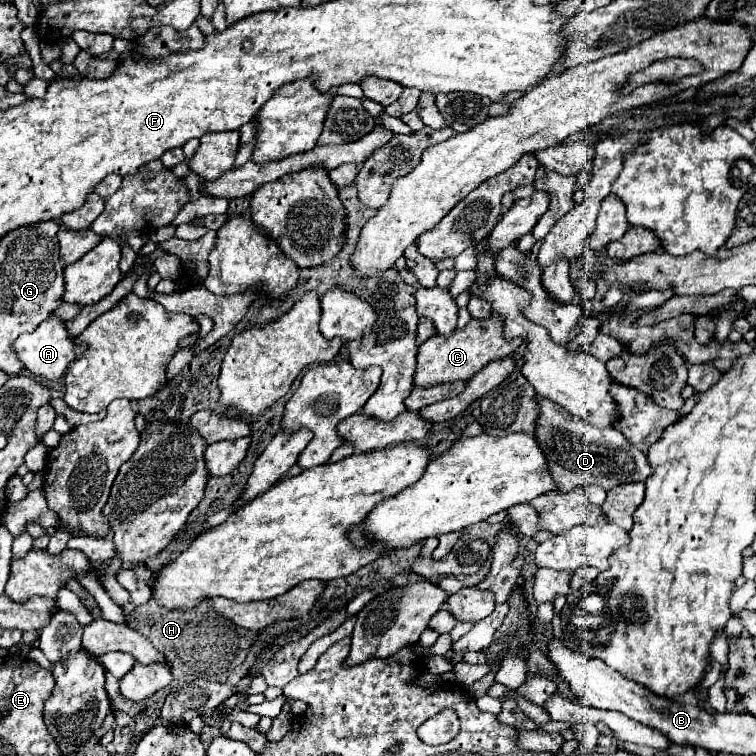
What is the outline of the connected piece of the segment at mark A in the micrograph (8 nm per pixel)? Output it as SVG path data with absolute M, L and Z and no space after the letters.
M49 318L49 320L41 322L41 326L39 326L35 332L31 332L31 334L21 334L21 338L17 338L17 340L13 342L13 352L15 352L17 358L23 362L25 370L31 372L33 376L39 376L39 378L49 380L49 382L59 380L59 378L65 374L69 362L73 362L77 356L81 356L83 350L85 350L85 346L77 344L75 340L71 340L71 338L67 336L65 322L61 322L61 320L57 320L57 318Z

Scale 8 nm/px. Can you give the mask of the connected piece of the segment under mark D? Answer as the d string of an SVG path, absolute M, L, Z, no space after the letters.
M537 396L539 416L535 420L535 440L547 458L547 468L551 478L559 488L577 488L587 484L599 484L603 490L611 490L613 486L625 482L643 482L649 476L647 456L637 450L633 444L625 440L625 436L617 430L597 430L581 418L573 418L567 410L561 410L555 402Z

